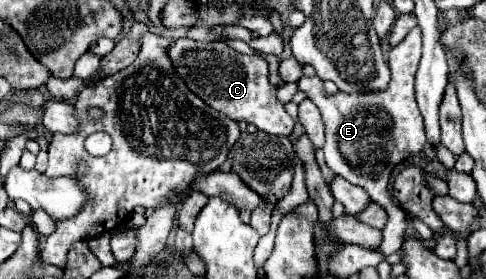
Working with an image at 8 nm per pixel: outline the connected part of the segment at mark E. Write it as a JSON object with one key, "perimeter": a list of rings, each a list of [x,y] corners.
{"perimeter":[[[417,26],[405,36],[401,44],[391,48],[387,60],[391,68],[391,82],[385,92],[369,92],[369,94],[337,92],[335,96],[329,96],[323,88],[323,80],[317,76],[303,76],[297,82],[297,88],[303,90],[321,110],[325,122],[323,152],[327,166],[335,174],[349,180],[351,184],[365,188],[369,198],[387,210],[387,224],[383,228],[383,242],[379,246],[383,256],[389,256],[401,248],[401,236],[405,236],[407,230],[405,212],[391,200],[387,192],[389,174],[399,162],[419,154],[425,146],[423,116],[417,108],[413,90],[417,64],[421,60],[421,48],[423,48],[423,32]]]}

